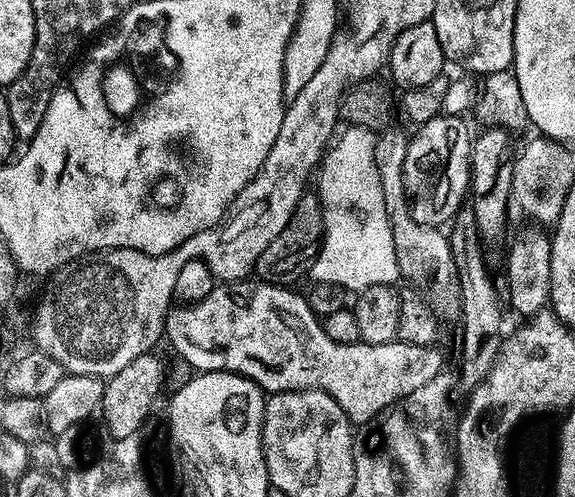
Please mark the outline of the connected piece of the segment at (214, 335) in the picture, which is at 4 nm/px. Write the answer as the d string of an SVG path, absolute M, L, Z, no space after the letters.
M259 278L220 282L199 303L183 309L172 332L172 344L182 359L197 373L237 372L259 384L265 393L318 390L330 394L344 407L353 425L375 421L391 404L397 404L406 394L414 394L418 386L430 382L445 371L444 356L436 346L418 346L393 342L390 344L343 344L326 334L321 317L312 311L309 301L291 287L266 284Z

